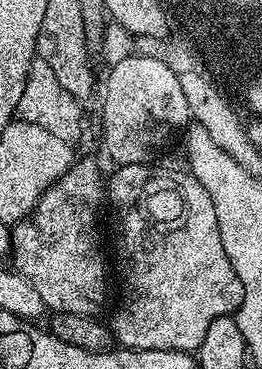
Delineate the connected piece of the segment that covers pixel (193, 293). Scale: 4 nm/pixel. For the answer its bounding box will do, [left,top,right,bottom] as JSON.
[105,163,243,353]

